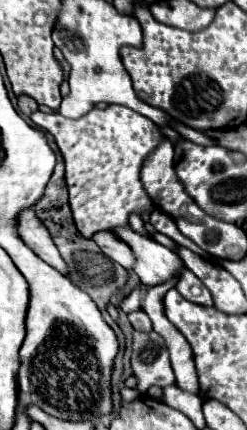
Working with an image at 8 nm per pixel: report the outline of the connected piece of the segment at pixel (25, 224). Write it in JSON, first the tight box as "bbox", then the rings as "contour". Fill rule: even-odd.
{"bbox":[17,209,67,273],"contour":[[[25,209],[23,213],[19,213],[17,217],[17,231],[19,237],[27,243],[27,247],[37,253],[45,263],[49,263],[55,269],[61,269],[61,273],[67,273],[65,261],[61,259],[55,243],[51,241],[51,235],[47,233],[47,229],[43,229],[43,223],[35,217],[33,209]]]}

